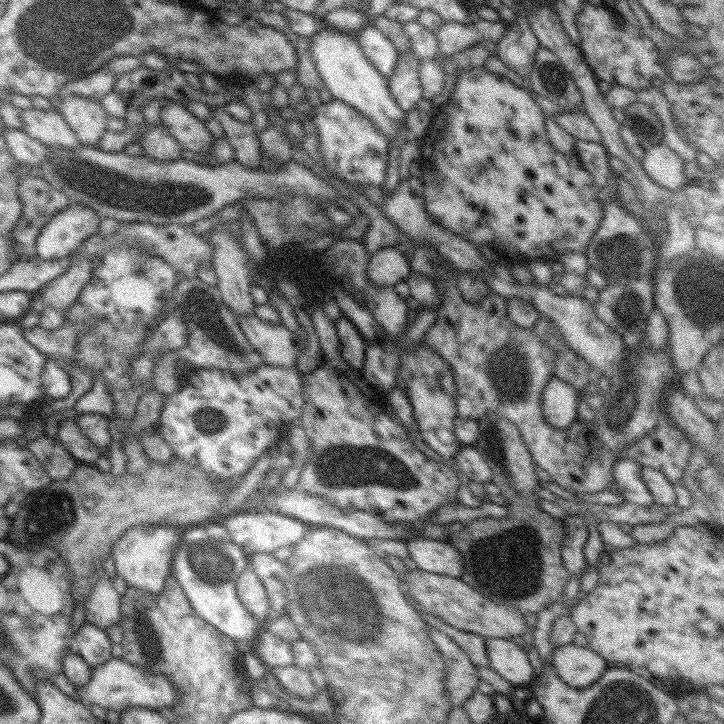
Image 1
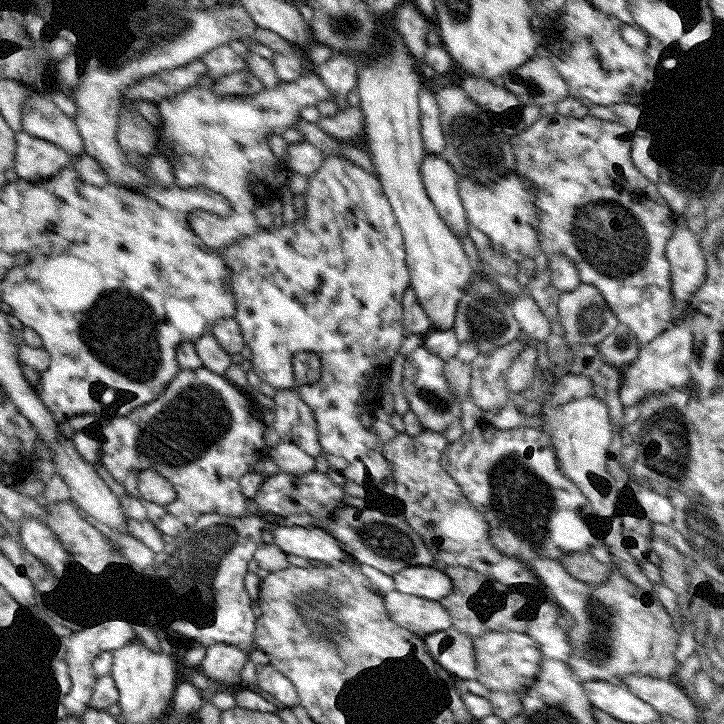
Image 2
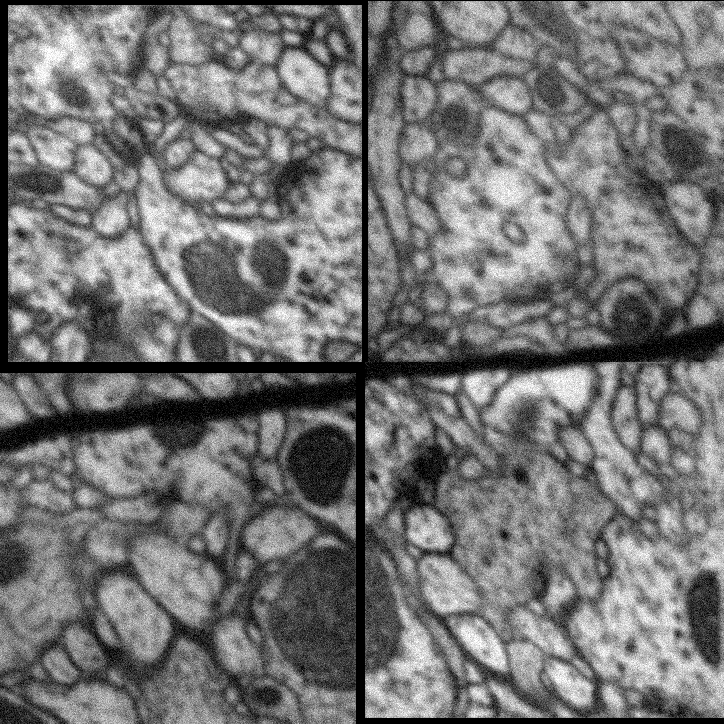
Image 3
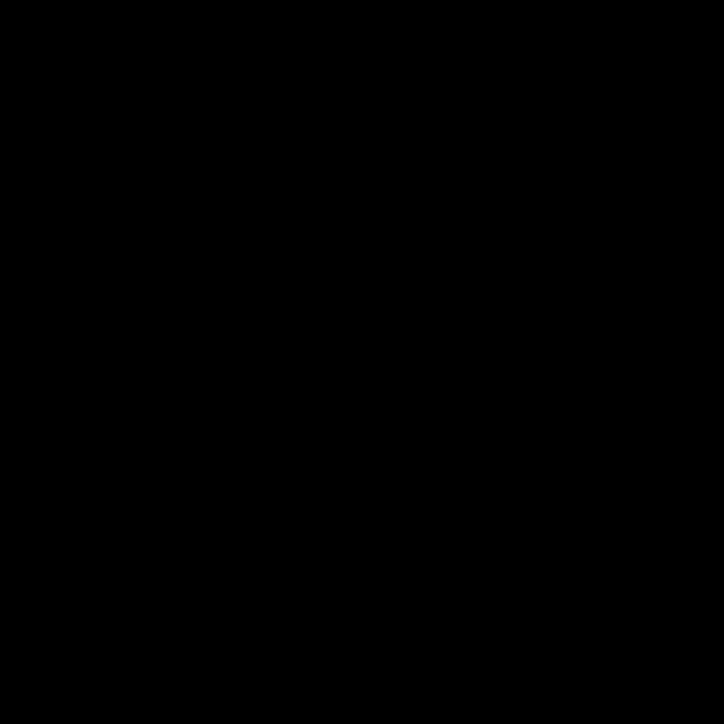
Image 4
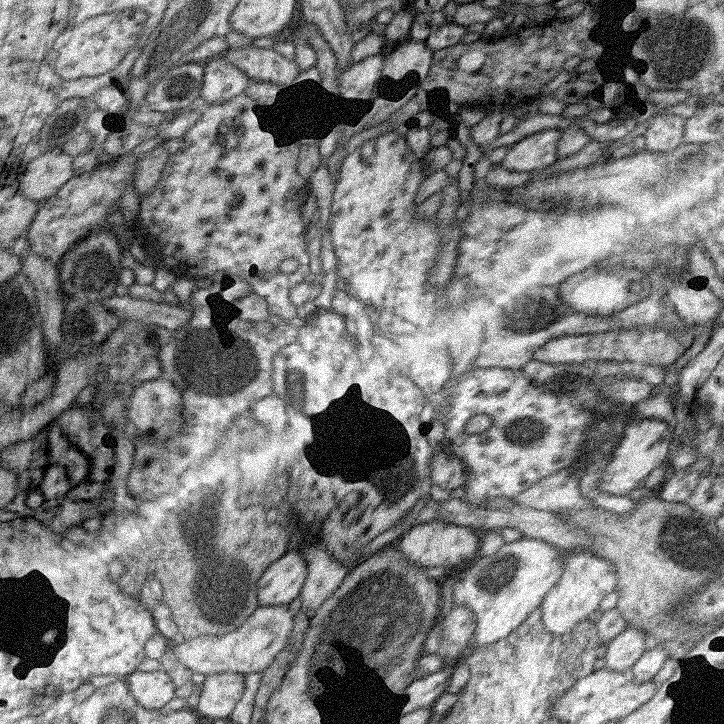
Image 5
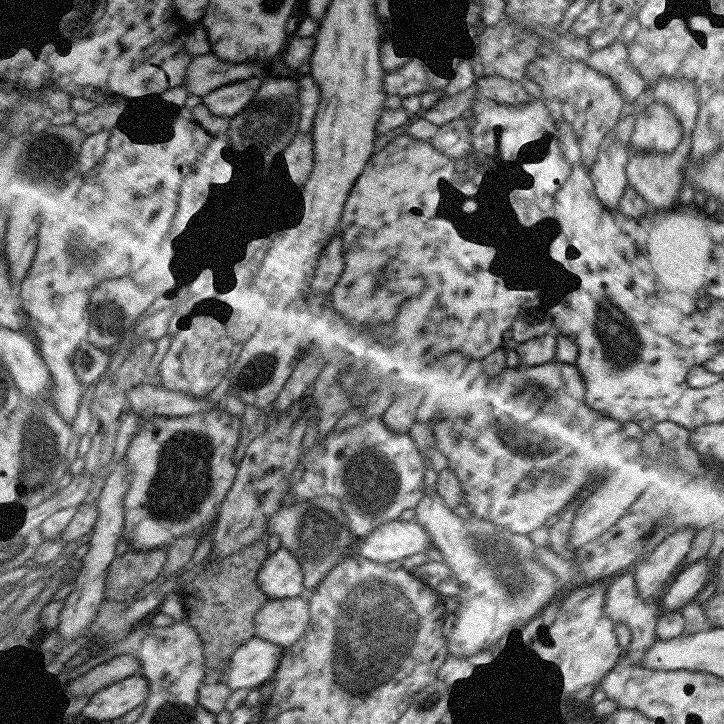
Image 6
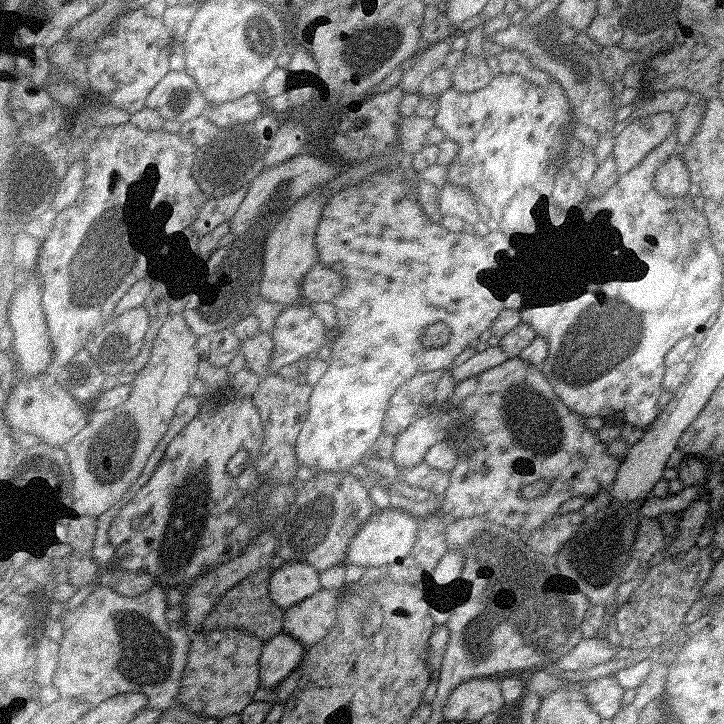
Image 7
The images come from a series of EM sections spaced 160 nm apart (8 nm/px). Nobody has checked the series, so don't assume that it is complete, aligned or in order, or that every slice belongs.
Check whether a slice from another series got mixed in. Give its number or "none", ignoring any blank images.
none

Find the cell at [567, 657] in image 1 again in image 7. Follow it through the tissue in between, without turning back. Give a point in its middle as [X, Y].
[103, 719]

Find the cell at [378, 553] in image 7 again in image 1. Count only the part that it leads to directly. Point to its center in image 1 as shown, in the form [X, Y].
[256, 533]

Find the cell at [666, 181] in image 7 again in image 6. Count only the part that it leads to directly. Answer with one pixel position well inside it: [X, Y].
[659, 182]

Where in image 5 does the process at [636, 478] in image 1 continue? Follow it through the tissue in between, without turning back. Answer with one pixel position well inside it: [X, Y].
[60, 452]

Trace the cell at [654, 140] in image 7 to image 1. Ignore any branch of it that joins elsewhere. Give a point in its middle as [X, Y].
[48, 127]

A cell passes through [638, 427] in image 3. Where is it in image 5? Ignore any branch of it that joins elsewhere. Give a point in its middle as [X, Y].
[81, 428]

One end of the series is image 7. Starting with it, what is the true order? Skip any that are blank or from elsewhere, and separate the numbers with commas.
7, 2, 6, 3, 5, 1

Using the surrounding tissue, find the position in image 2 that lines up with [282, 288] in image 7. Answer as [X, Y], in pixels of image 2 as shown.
[431, 331]

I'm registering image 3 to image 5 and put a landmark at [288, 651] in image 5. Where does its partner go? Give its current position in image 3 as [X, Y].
[410, 590]

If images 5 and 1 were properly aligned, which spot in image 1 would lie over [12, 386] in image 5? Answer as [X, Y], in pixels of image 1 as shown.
[691, 386]

